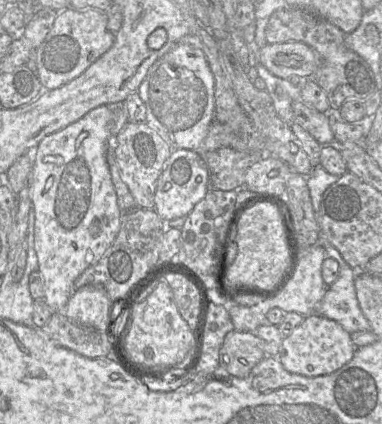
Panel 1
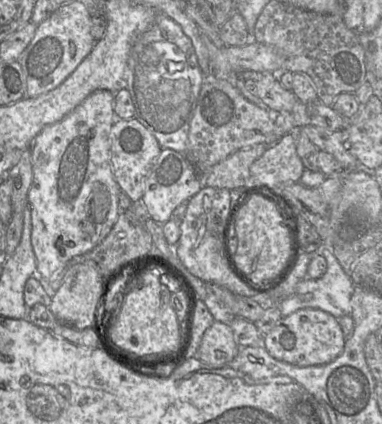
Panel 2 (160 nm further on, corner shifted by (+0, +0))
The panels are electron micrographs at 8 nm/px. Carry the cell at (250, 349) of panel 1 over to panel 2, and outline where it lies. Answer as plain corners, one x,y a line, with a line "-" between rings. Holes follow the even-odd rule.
214,321
205,331
195,358
211,367
222,367
231,362
239,350
230,325

